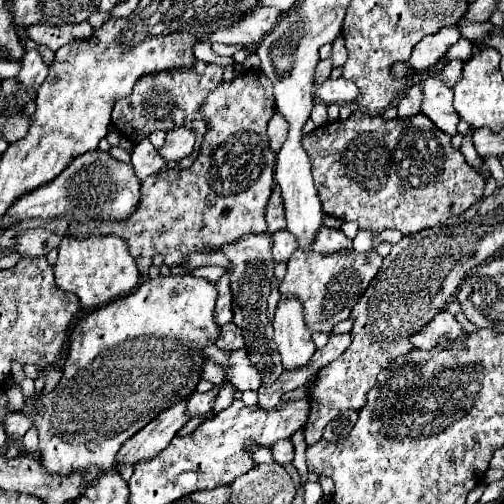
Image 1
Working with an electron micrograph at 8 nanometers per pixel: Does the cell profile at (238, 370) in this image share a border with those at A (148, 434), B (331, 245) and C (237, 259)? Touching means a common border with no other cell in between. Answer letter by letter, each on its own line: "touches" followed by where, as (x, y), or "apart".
A: apart
B: apart
C: touches (253, 365)

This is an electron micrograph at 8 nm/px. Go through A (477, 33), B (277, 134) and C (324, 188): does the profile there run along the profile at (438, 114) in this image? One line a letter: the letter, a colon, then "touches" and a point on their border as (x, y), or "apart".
A: apart
B: apart
C: touches (435, 124)

